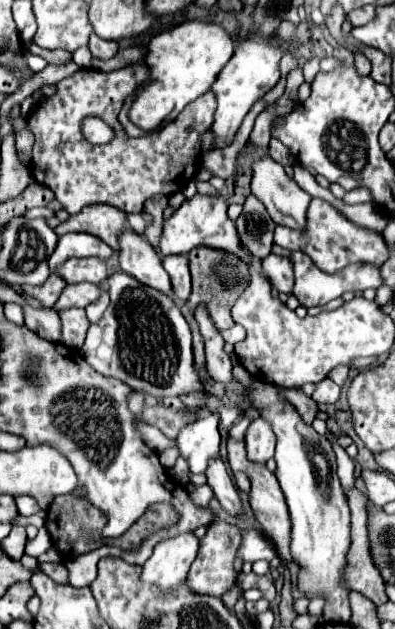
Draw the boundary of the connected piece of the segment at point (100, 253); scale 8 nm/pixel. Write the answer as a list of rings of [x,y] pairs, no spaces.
[[[66,233],[66,235],[62,235],[60,241],[58,241],[58,247],[56,247],[56,251],[54,251],[52,259],[50,259],[50,267],[52,267],[52,271],[54,271],[54,267],[56,267],[58,263],[64,263],[64,261],[70,259],[70,257],[96,257],[96,259],[100,259],[100,261],[108,261],[108,259],[112,257],[112,253],[114,253],[114,251],[112,251],[102,239],[98,239],[98,237],[94,237],[94,235],[88,235],[88,233]]]

